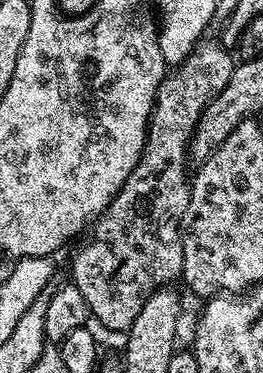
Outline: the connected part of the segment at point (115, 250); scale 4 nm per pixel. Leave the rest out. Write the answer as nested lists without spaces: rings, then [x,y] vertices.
[[[202,40],[186,55],[180,65],[170,68],[157,89],[157,102],[149,116],[149,126],[145,135],[145,149],[141,152],[139,163],[127,183],[111,199],[111,203],[92,222],[93,238],[73,257],[73,277],[71,284],[83,291],[92,320],[106,325],[109,329],[128,331],[135,323],[135,315],[143,311],[143,303],[155,290],[168,286],[181,277],[183,267],[183,243],[181,226],[189,202],[191,184],[191,162],[189,144],[193,138],[199,117],[223,87],[232,79],[235,59],[226,46],[216,40]]]

